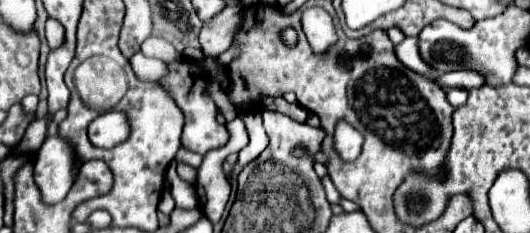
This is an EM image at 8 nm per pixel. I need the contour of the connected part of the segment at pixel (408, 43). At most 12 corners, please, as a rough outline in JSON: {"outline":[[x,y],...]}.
{"outline":[[404,38],[394,54],[410,70],[436,76],[418,54],[418,38]]}

